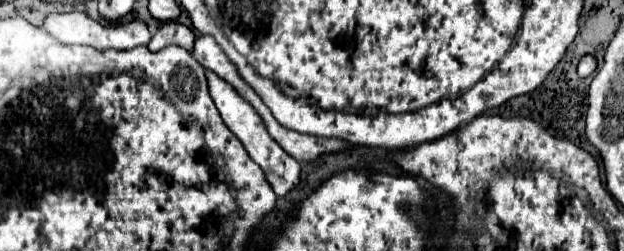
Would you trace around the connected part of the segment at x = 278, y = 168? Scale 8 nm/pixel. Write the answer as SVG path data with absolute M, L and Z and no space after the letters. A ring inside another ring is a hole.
M207 70L207 80L209 80L209 90L211 90L211 98L223 118L223 122L227 124L227 128L241 140L241 144L245 146L247 154L251 156L251 160L255 164L261 166L261 170L265 172L267 182L271 184L273 192L277 196L287 196L293 188L297 188L299 178L301 178L301 164L295 162L295 158L291 158L267 132L263 120L259 118L259 114L253 110L253 106L249 106L231 84L227 84L225 80L221 80L215 72Z

